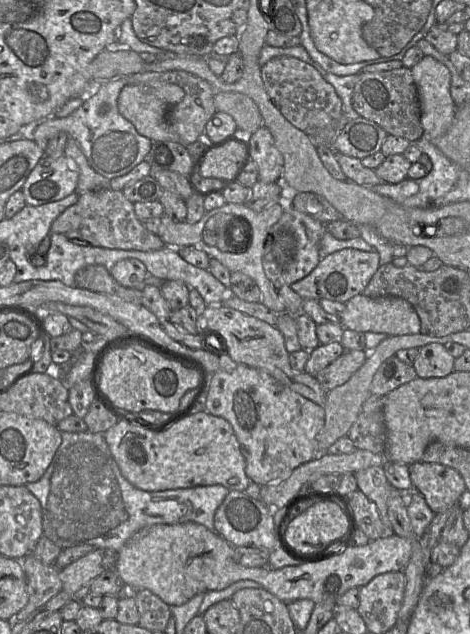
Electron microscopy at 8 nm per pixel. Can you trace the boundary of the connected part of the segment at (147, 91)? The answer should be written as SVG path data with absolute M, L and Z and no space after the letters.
M149 82L126 84L120 91L117 107L119 113L130 121L136 131L152 141L177 141L177 136L167 122L168 110L184 98L184 90L173 83Z

